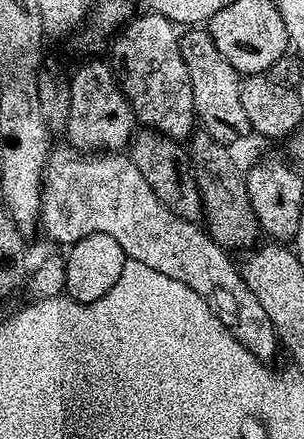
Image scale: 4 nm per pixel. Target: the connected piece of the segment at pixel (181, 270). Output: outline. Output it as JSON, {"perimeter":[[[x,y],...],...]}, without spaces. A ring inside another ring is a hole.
{"perimeter":[[[74,149],[50,151],[46,169],[43,171],[43,199],[41,200],[41,208],[39,209],[39,226],[49,237],[55,242],[60,242],[63,248],[70,247],[72,244],[82,240],[83,237],[93,236],[94,233],[105,233],[117,240],[117,244],[124,250],[126,257],[132,262],[140,262],[153,268],[153,272],[161,272],[161,276],[169,276],[173,280],[181,280],[181,284],[185,284],[189,288],[193,288],[193,292],[197,292],[197,296],[201,296],[201,300],[205,300],[205,304],[209,304],[209,308],[217,316],[217,320],[221,320],[221,324],[229,333],[236,338],[241,345],[249,348],[249,352],[253,352],[253,356],[257,356],[262,362],[270,363],[271,357],[278,350],[281,350],[279,334],[275,331],[273,320],[269,320],[269,312],[265,312],[265,308],[261,305],[261,300],[257,300],[257,296],[253,296],[253,292],[249,292],[249,284],[245,284],[245,280],[239,274],[239,266],[231,263],[232,255],[224,250],[222,246],[218,246],[211,235],[207,233],[202,225],[185,220],[181,216],[177,216],[169,208],[165,208],[165,204],[161,204],[161,200],[157,200],[157,196],[153,192],[153,188],[149,188],[145,176],[141,176],[141,172],[137,172],[137,164],[131,162],[130,157],[123,152],[76,152]]]}

